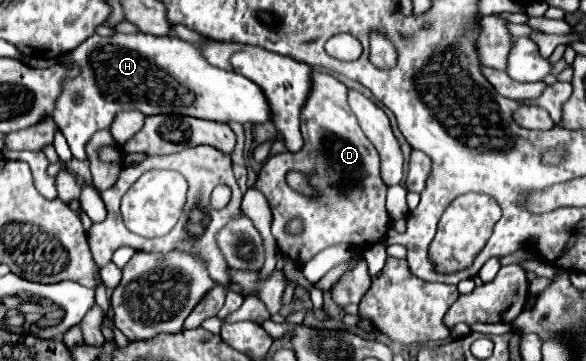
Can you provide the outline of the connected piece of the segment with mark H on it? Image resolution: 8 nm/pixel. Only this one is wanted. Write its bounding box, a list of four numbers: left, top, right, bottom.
[52,33,272,161]

